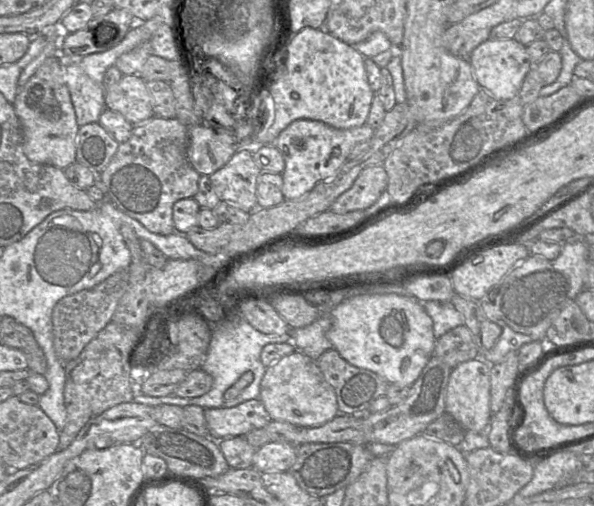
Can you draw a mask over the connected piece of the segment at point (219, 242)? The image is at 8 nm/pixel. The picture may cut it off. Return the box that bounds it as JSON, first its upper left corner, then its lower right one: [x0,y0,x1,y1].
[186,224,242,255]

